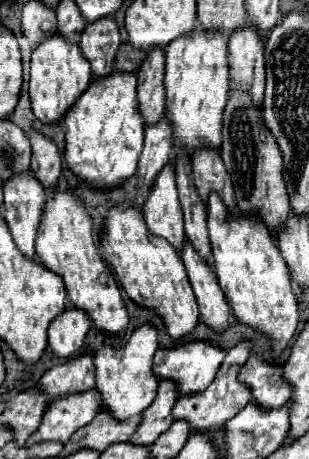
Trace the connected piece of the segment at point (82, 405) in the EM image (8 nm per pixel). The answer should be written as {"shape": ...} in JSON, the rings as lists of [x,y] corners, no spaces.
{"shape":[[[90,388],[88,392],[80,392],[80,396],[62,396],[60,400],[54,400],[48,410],[44,412],[42,424],[38,430],[30,436],[26,442],[46,442],[46,440],[58,440],[68,442],[68,438],[84,424],[92,422],[96,416],[96,388]]]}

